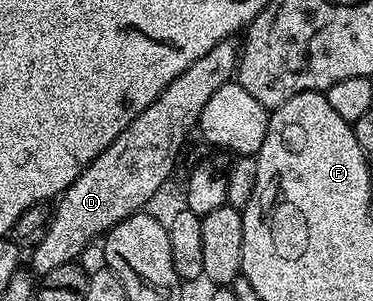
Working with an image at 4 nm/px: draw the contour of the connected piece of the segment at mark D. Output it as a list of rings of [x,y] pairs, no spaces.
[[[235,39],[218,42],[218,46],[210,50],[210,54],[202,54],[202,58],[198,58],[186,71],[178,74],[178,78],[174,78],[170,86],[166,86],[166,90],[162,90],[162,94],[158,94],[158,98],[154,98],[154,102],[150,102],[150,106],[146,106],[146,110],[142,110],[142,114],[138,114],[138,118],[134,118],[134,122],[130,122],[130,126],[126,126],[126,130],[122,130],[122,134],[118,134],[118,138],[114,138],[114,142],[110,142],[110,146],[106,146],[106,150],[102,150],[102,154],[98,154],[98,158],[90,162],[87,170],[55,201],[56,213],[30,260],[30,268],[35,275],[44,275],[59,264],[73,263],[80,258],[84,247],[95,236],[103,237],[115,224],[148,206],[155,198],[156,191],[171,178],[172,171],[176,168],[176,159],[180,156],[180,147],[183,146],[188,131],[191,128],[193,131],[199,125],[202,110],[206,110],[206,102],[210,102],[216,91],[235,77],[241,51],[241,45]]]

